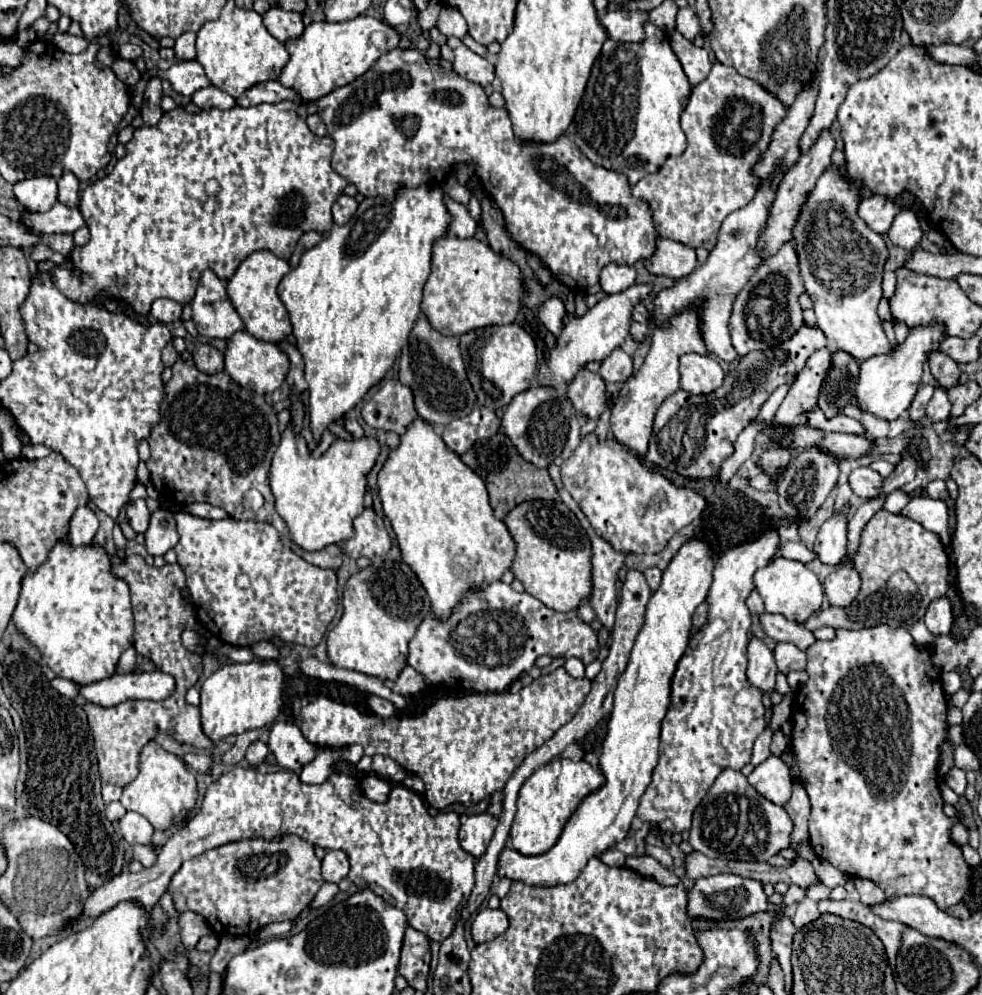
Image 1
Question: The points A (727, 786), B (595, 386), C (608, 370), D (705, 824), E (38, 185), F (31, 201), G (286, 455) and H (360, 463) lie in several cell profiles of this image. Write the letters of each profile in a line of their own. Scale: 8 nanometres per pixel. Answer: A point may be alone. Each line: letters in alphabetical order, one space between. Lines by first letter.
A D
B
C
E F
G H

